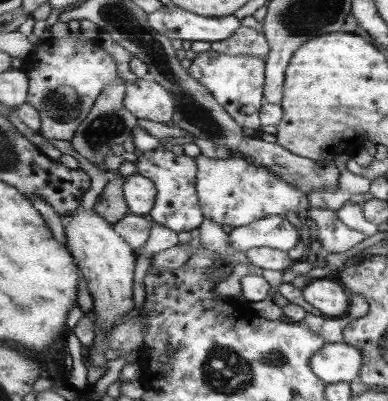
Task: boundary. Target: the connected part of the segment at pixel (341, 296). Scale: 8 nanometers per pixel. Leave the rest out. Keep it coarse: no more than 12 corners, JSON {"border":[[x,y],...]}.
{"border":[[333,277],[312,280],[304,296],[324,316],[346,317],[353,305]]}

